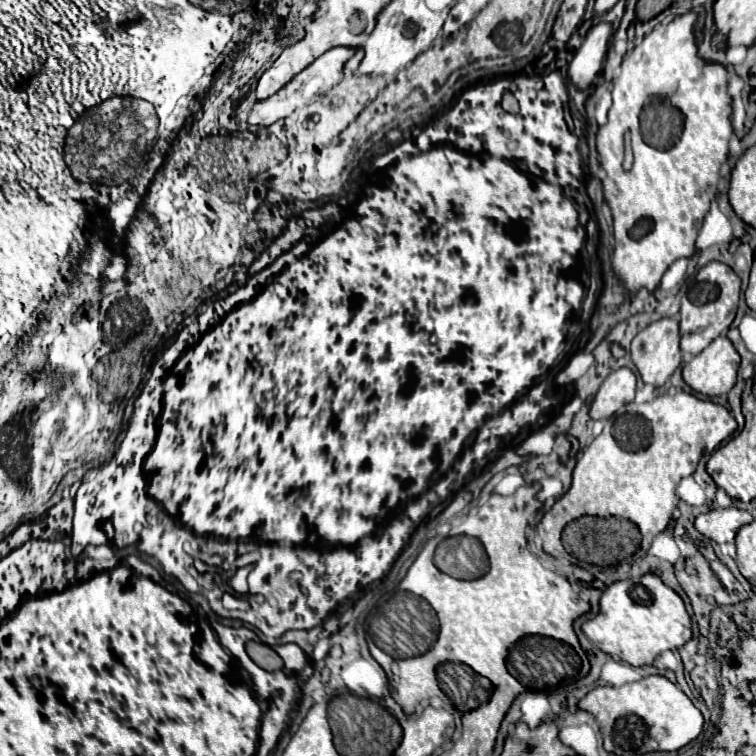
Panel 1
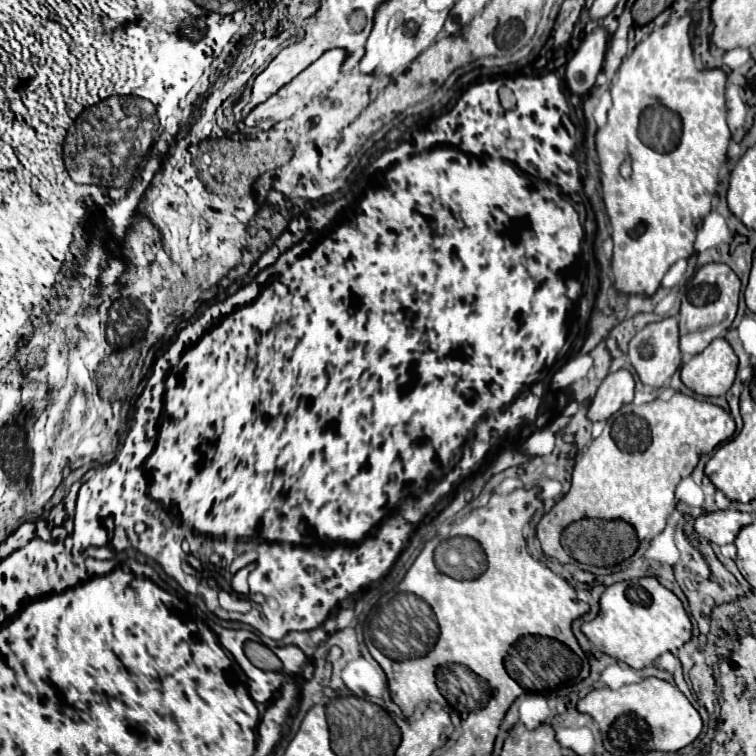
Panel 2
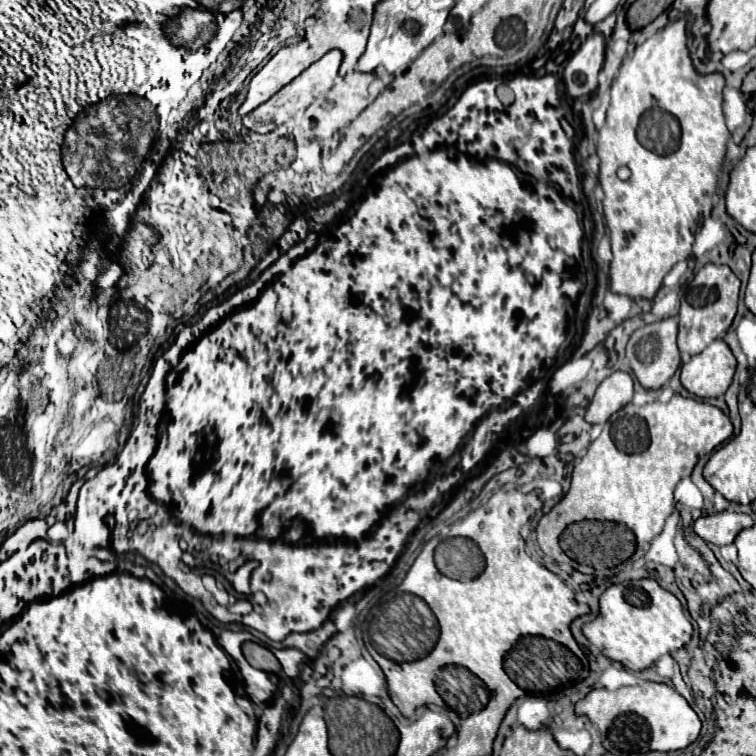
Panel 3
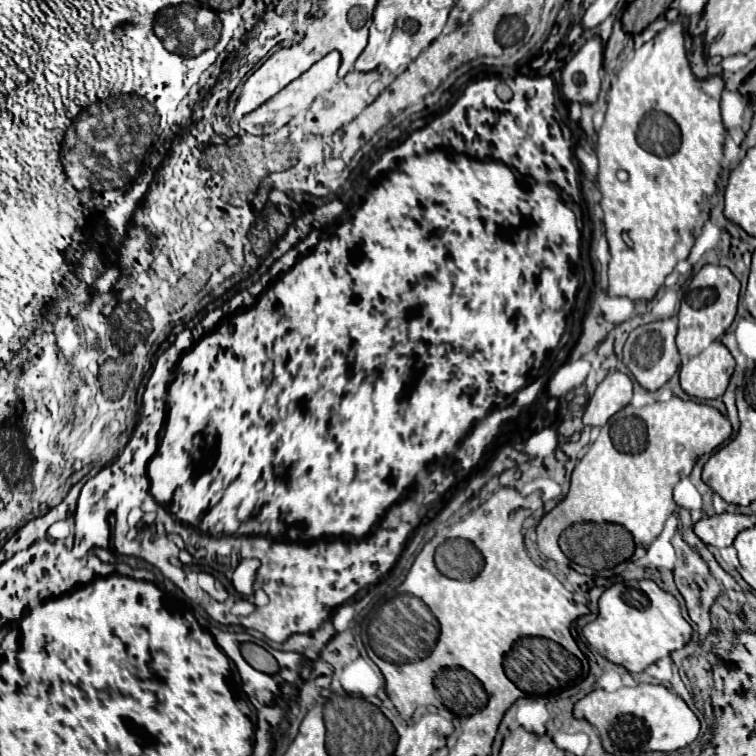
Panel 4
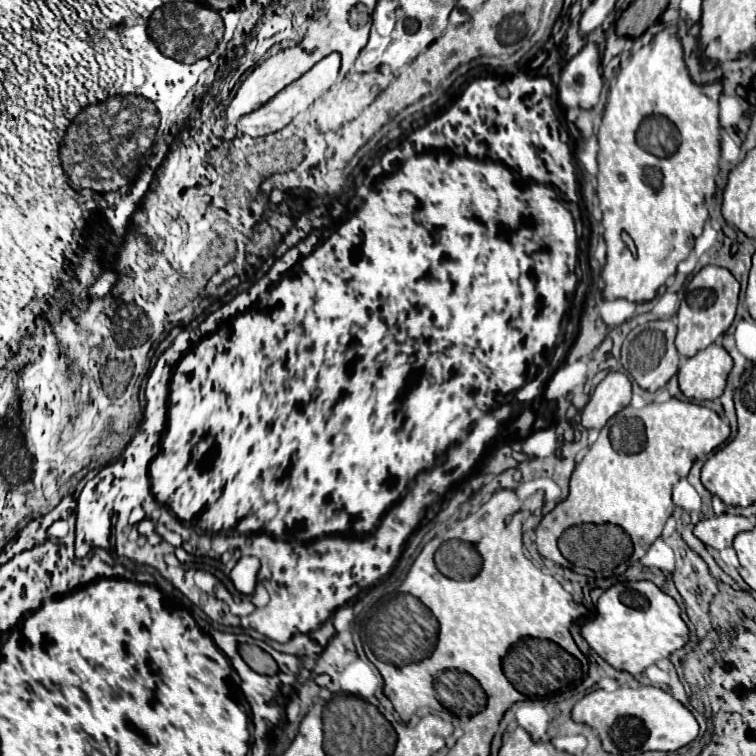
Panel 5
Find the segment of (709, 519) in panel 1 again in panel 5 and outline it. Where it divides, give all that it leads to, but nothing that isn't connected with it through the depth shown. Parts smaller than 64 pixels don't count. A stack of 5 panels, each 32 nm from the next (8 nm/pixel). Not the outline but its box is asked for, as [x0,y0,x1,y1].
[694,514,752,550]

